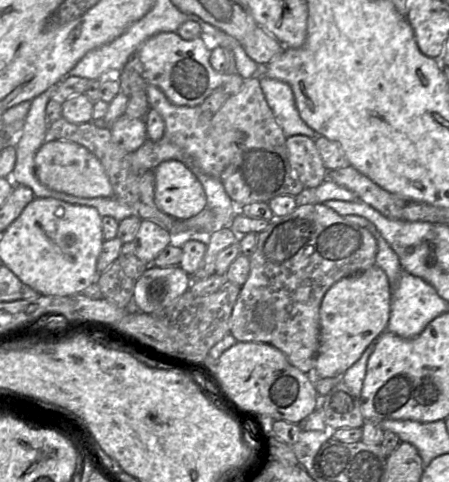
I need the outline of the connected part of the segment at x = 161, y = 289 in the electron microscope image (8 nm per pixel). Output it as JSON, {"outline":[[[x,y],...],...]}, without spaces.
{"outline":[[[149,265],[135,281],[134,307],[144,313],[157,312],[184,294],[192,283],[192,277],[181,267]]]}

